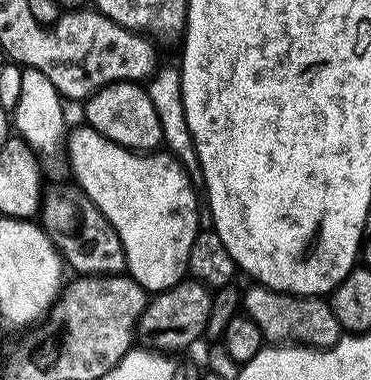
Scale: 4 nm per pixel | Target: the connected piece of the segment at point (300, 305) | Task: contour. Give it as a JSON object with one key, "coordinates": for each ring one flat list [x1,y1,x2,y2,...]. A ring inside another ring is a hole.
{"coordinates":[[254,284,251,287,251,290,248,292,246,290,244,294,244,310,252,320,256,320,256,324,260,324,260,332,267,343,293,344,315,348,329,348,337,344,340,337,340,327,329,301,318,296,285,294,282,290,269,290,267,286,261,284]]}

